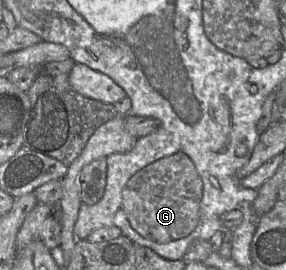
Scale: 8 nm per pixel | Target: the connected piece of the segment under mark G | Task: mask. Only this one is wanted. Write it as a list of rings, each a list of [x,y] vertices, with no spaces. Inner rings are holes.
[[[178,152],[137,171],[122,190],[121,208],[131,227],[142,237],[158,243],[184,238],[200,221],[203,184],[192,160]]]

